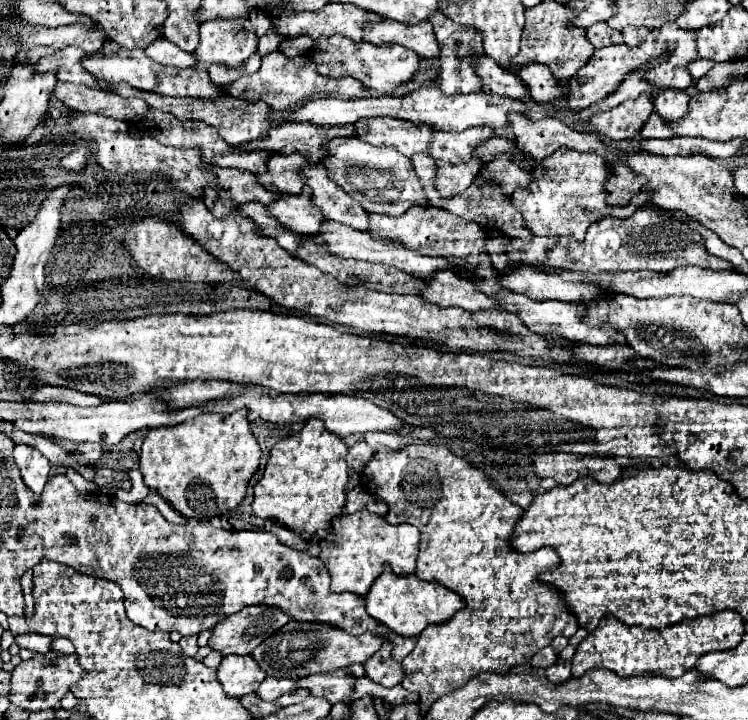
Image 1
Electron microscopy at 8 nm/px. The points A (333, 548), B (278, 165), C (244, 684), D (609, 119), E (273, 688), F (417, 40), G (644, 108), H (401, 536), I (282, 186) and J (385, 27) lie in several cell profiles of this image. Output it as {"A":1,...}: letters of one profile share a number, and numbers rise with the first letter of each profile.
{"A":1,"B":2,"C":3,"D":4,"E":5,"F":6,"G":4,"H":1,"I":2,"J":6}

